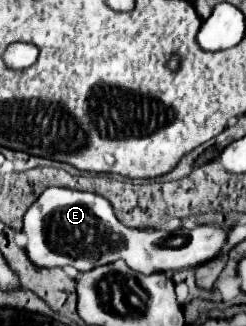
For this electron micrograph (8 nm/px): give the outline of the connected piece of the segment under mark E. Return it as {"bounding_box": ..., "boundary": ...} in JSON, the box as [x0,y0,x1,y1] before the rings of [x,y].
{"bounding_box":[23,188,229,274],"boundary":[[[47,188],[25,212],[23,232],[27,234],[25,252],[41,268],[65,266],[71,264],[79,272],[87,272],[95,266],[109,264],[115,260],[125,260],[129,268],[143,274],[159,270],[179,270],[195,268],[211,258],[215,258],[227,244],[229,228],[199,224],[193,230],[177,228],[173,232],[155,230],[153,248],[145,248],[147,234],[145,230],[135,230],[123,226],[113,206],[107,198],[91,192],[79,192],[71,188]]]}

